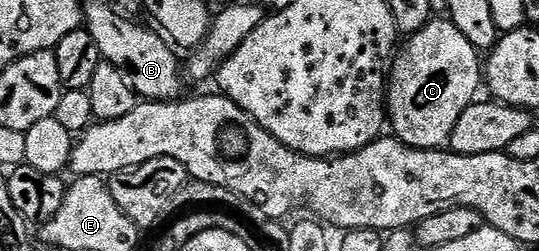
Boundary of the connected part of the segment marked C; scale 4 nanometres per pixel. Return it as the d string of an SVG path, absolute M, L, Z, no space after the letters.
M433 18L420 32L414 33L407 45L398 49L389 69L389 83L385 97L385 112L394 139L408 144L410 148L442 149L450 141L457 118L465 114L470 104L476 103L475 91L481 88L481 56L471 45L469 38L453 26L450 19Z

